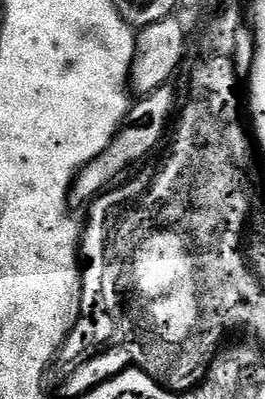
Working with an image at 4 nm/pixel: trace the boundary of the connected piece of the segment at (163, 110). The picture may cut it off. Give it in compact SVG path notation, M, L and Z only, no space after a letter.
M167 85L160 88L155 95L147 95L141 101L142 103L135 102L130 108L130 113L128 116L128 125L123 126L122 130L114 136L114 140L108 145L108 149L104 149L104 153L100 153L87 167L82 168L79 171L77 178L74 179L74 185L70 188L70 201L75 208L84 204L87 199L97 195L101 191L113 188L118 182L117 179L121 175L125 176L130 168L135 165L141 164L147 156L157 152L159 150L158 142L162 139L162 134L167 131L172 123L172 116L176 111L176 103L174 107L174 91L173 86Z

